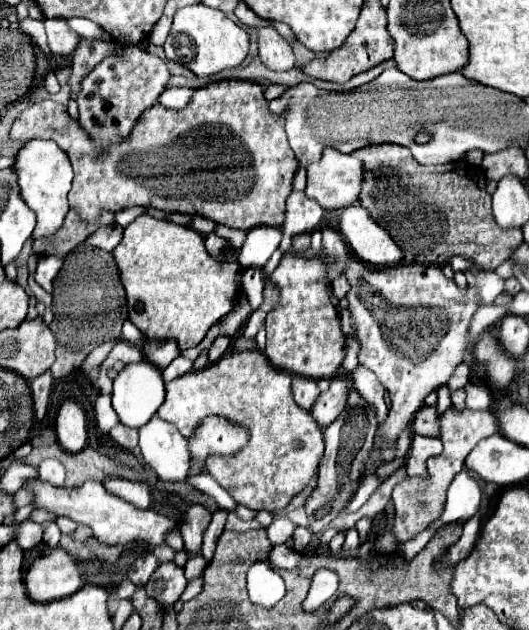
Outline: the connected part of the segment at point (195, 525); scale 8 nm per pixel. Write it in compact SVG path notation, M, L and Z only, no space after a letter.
M191 505L189 511L185 513L185 521L179 523L179 533L183 535L185 541L185 551L187 553L199 553L201 551L201 541L203 533L211 521L211 511L201 507L201 505Z

